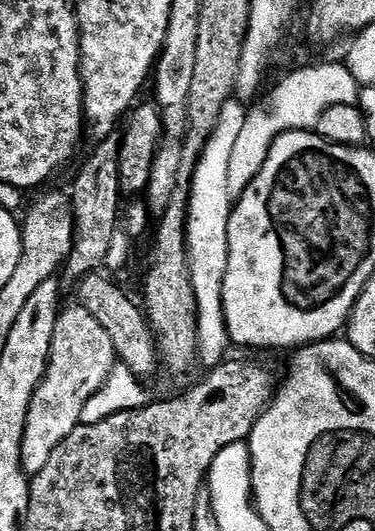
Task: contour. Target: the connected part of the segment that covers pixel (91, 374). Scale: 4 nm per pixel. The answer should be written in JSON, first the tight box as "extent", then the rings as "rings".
{"extent":[20,306,117,477],"rings":[[[72,306],[64,307],[59,313],[55,329],[53,330],[53,346],[51,347],[51,357],[47,359],[47,372],[43,375],[43,380],[37,386],[33,394],[33,400],[29,402],[27,425],[24,428],[23,444],[20,445],[21,458],[23,459],[23,471],[28,477],[36,476],[49,462],[49,457],[53,455],[53,450],[73,430],[78,428],[81,423],[81,410],[85,410],[85,402],[101,390],[101,386],[107,381],[107,375],[111,369],[116,367],[117,357],[113,346],[109,342],[109,334],[101,330],[97,318],[89,314],[89,310]]]}

